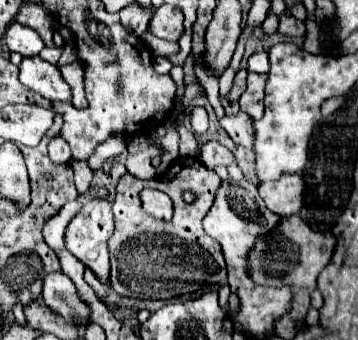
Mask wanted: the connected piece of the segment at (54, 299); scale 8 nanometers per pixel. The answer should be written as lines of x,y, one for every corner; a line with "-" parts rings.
50,273
44,277
42,299
50,309
66,317
70,323
74,317
82,317
86,323
90,321
88,307
78,299
74,283
64,273

